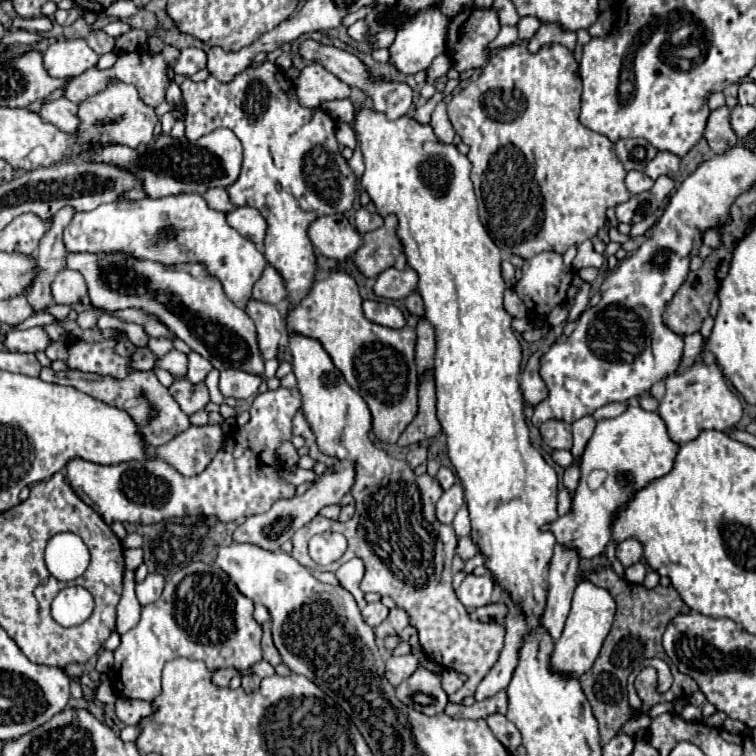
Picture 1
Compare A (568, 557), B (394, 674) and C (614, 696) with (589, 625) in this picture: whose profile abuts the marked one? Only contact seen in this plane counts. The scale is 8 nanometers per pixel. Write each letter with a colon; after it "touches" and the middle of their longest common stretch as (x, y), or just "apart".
A: touches (568, 609)
B: apart
C: touches (612, 619)

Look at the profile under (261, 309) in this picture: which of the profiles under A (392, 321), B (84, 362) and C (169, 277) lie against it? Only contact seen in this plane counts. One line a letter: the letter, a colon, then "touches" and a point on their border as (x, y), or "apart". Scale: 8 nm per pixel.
A: apart
B: apart
C: touches (256, 334)

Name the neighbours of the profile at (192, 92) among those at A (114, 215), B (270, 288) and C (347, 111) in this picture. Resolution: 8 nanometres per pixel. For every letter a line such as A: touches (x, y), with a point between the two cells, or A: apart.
A: touches (263, 255)
B: touches (281, 279)
C: touches (329, 115)

